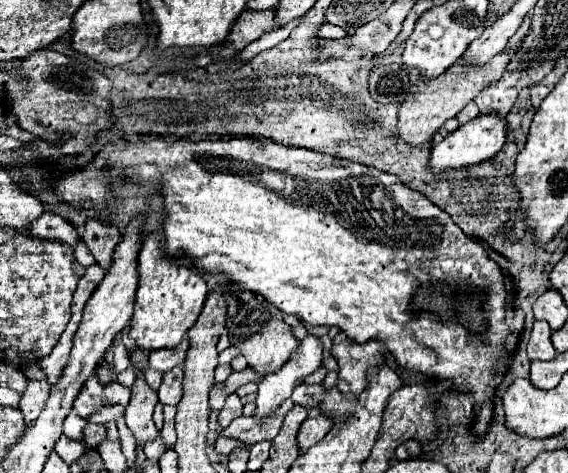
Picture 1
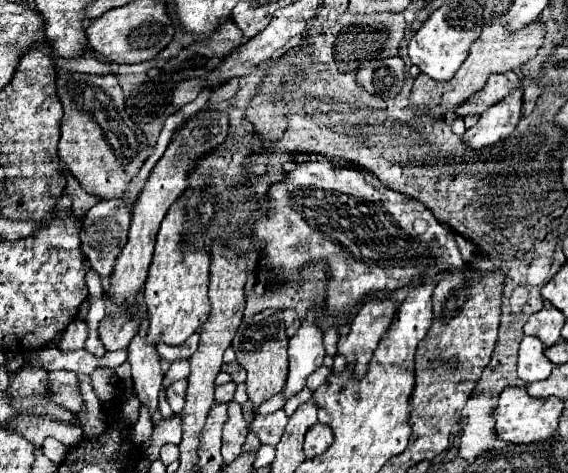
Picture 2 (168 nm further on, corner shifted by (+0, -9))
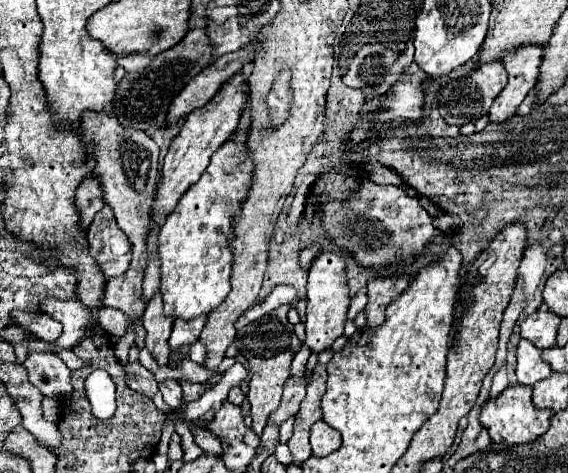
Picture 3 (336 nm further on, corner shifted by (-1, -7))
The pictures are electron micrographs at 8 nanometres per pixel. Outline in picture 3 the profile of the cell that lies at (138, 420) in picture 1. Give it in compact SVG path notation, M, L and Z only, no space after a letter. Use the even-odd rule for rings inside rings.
M157 291L153 299L149 299L145 315L143 315L143 327L147 329L147 349L155 355L157 363L167 365L171 347L167 343L173 327L173 319L163 315L163 297Z

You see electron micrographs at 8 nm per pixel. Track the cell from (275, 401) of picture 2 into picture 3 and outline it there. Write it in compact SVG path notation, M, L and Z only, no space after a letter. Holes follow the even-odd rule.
M304 345L301 347L301 350L295 354L291 365L291 377L293 377L294 379L299 379L302 377L303 371L305 370L305 365L310 354L310 349Z

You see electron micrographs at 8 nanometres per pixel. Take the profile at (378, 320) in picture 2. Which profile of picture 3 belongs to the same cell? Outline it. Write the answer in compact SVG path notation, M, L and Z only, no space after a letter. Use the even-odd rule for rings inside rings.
M391 275L391 277L371 277L369 287L369 305L365 309L367 327L379 327L385 319L385 309L395 301L409 283L409 275Z

